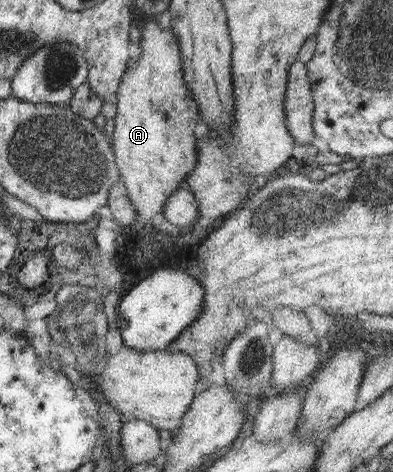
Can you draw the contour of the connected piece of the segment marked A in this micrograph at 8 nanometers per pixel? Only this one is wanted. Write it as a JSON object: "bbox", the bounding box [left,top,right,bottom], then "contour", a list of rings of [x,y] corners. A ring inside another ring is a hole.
{"bbox":[113,18,199,230],"contour":[[[149,18],[141,30],[141,58],[134,70],[128,70],[122,76],[119,90],[116,94],[118,111],[114,122],[116,130],[113,135],[115,161],[119,168],[120,178],[126,186],[126,194],[130,205],[138,215],[138,221],[144,222],[147,228],[156,230],[152,220],[158,214],[164,214],[167,199],[170,199],[178,186],[185,185],[186,176],[194,170],[197,156],[197,140],[194,136],[198,124],[199,109],[190,97],[187,84],[183,78],[181,64],[182,54],[178,46],[178,38],[174,32],[163,28],[159,18]]]}

